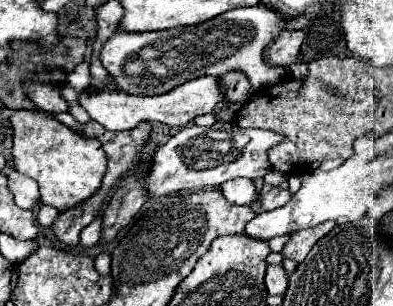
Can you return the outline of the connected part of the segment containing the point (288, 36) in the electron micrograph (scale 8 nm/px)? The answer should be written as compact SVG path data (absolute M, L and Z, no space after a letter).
M285 30L279 38L269 46L269 64L273 66L289 66L297 60L299 48L303 44L305 34L301 30Z

